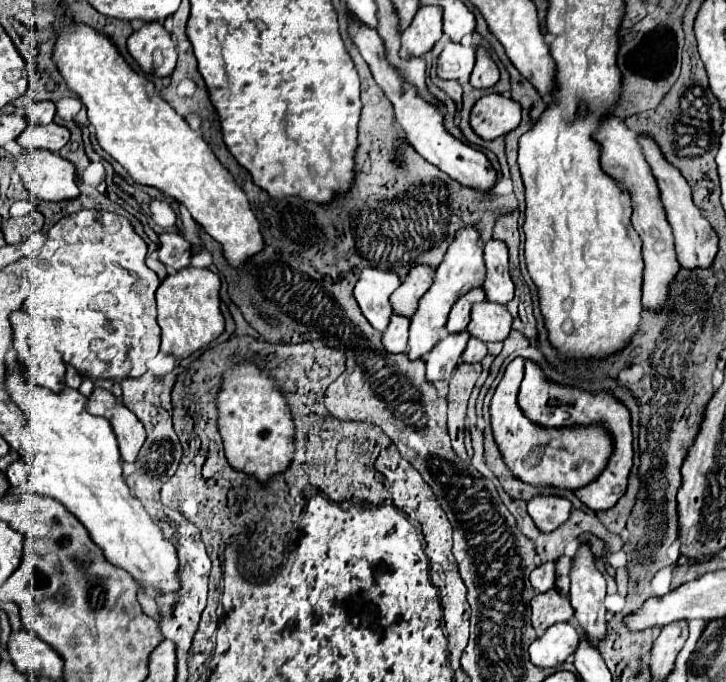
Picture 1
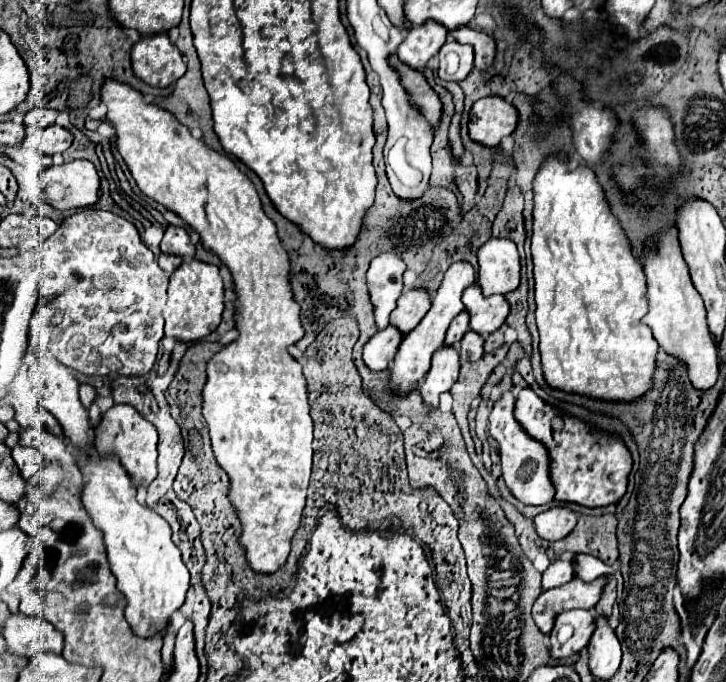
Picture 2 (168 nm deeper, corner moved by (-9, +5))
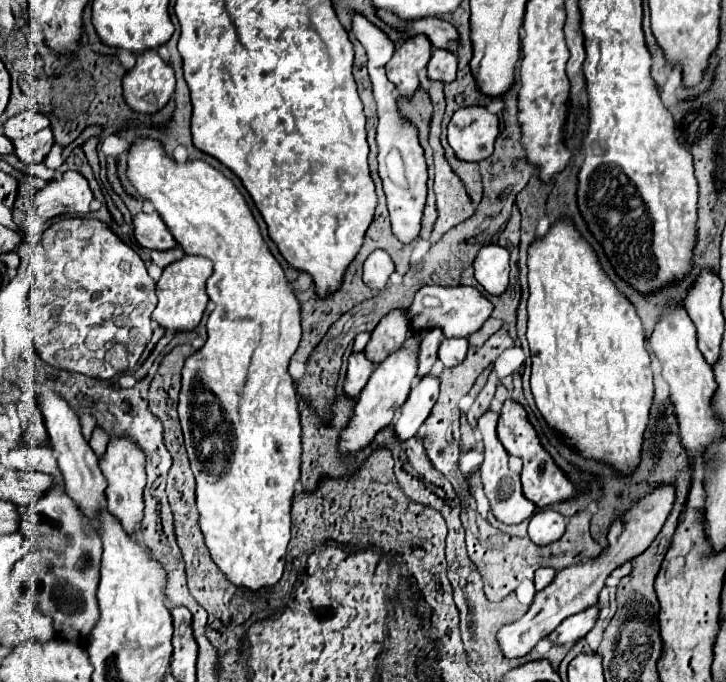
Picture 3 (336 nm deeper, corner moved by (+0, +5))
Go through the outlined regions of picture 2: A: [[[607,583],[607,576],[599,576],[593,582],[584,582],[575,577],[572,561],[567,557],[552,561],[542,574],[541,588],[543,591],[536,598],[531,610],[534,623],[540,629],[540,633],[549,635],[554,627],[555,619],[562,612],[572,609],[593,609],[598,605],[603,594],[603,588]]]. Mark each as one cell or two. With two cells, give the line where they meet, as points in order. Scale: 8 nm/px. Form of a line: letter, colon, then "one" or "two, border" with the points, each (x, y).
A: two, border (575, 577), (572, 577), (566, 583), (543, 590)

